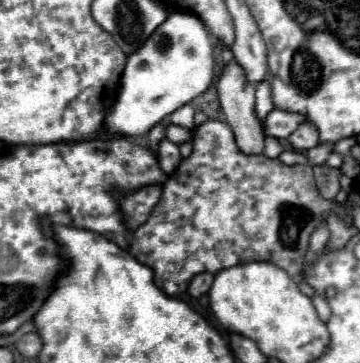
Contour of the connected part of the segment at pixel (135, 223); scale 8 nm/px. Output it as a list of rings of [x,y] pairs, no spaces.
[[[150,186],[150,188],[142,188],[126,196],[118,196],[118,202],[122,206],[122,212],[126,214],[126,222],[130,230],[138,228],[140,224],[148,220],[160,194],[162,194],[162,186]]]

